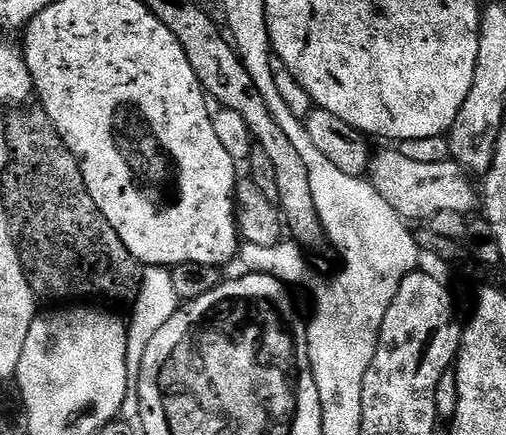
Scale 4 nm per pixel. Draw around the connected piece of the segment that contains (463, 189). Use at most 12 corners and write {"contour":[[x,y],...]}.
{"contour":[[376,150],[369,181],[404,221],[477,207],[454,161]]}

